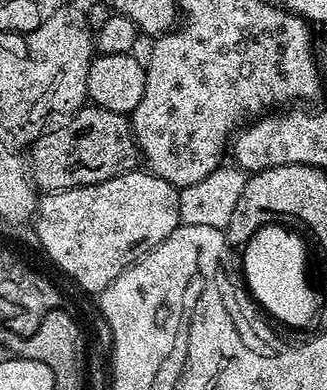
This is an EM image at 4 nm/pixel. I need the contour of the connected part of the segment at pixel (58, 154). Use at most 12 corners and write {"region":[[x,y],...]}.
{"region":[[90,103],[28,149],[39,190],[139,168],[127,114]]}

